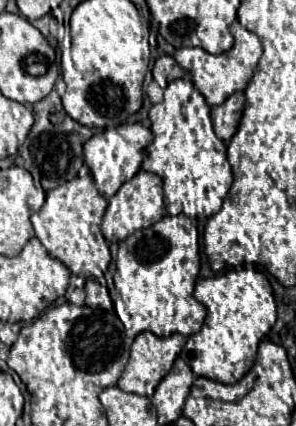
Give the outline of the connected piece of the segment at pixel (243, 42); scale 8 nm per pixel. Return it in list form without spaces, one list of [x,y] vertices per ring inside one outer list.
[[[239,21],[231,23],[231,35],[235,37],[235,43],[229,51],[225,51],[221,55],[211,55],[201,47],[181,47],[175,51],[175,61],[191,73],[195,87],[201,91],[201,95],[205,97],[205,101],[211,107],[221,105],[235,91],[243,91],[247,87],[247,83],[251,81],[255,67],[257,67],[257,61],[261,57],[259,37],[255,33],[247,31]]]

